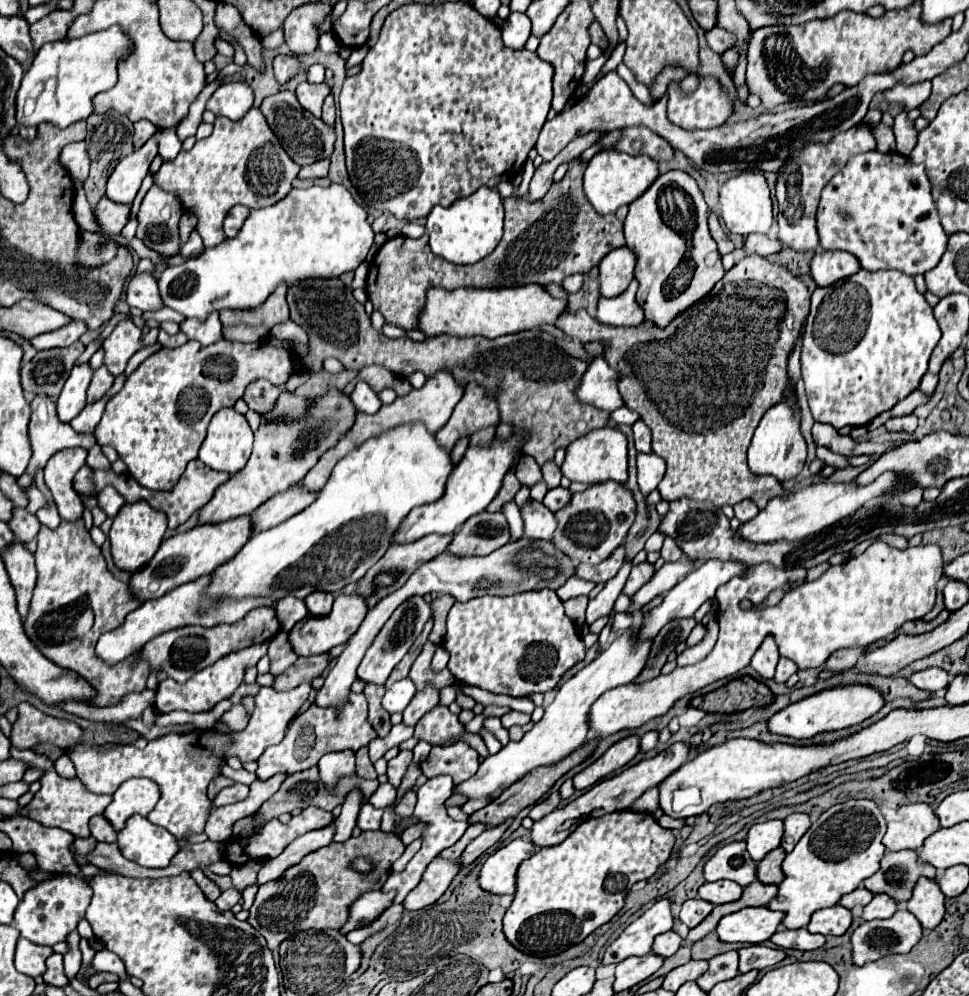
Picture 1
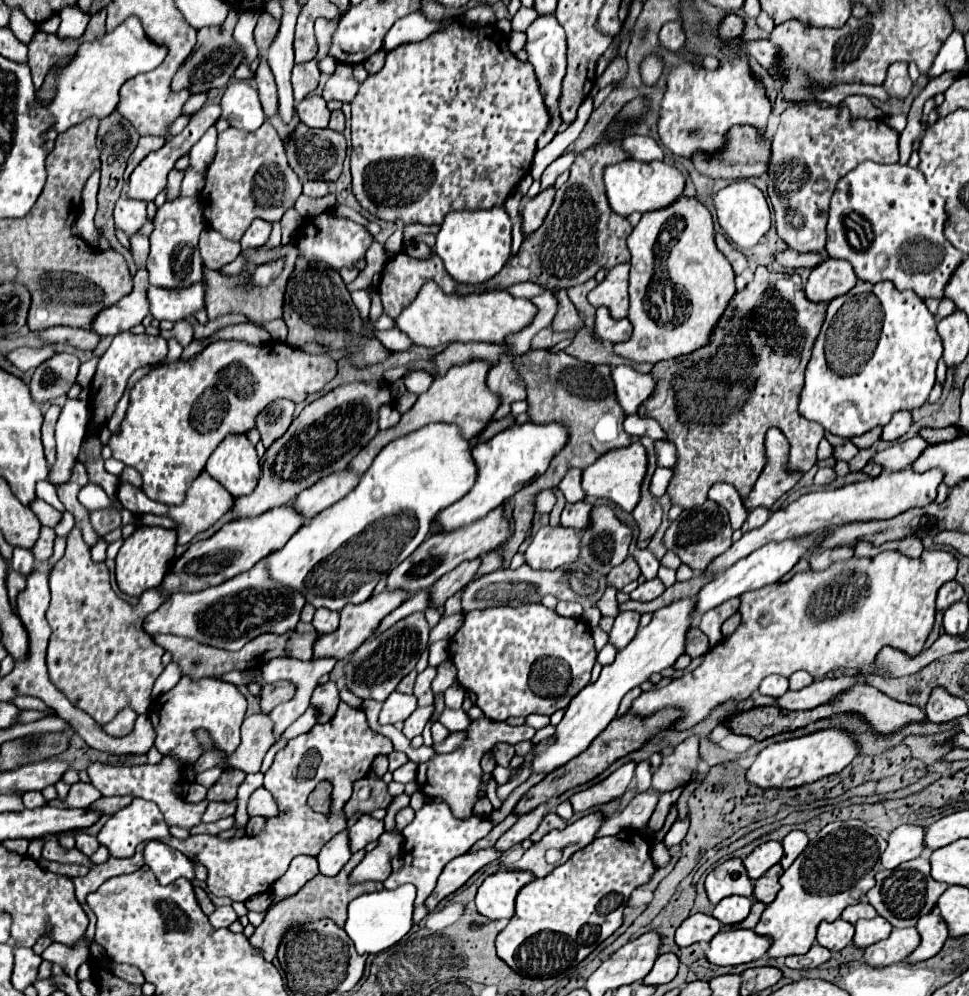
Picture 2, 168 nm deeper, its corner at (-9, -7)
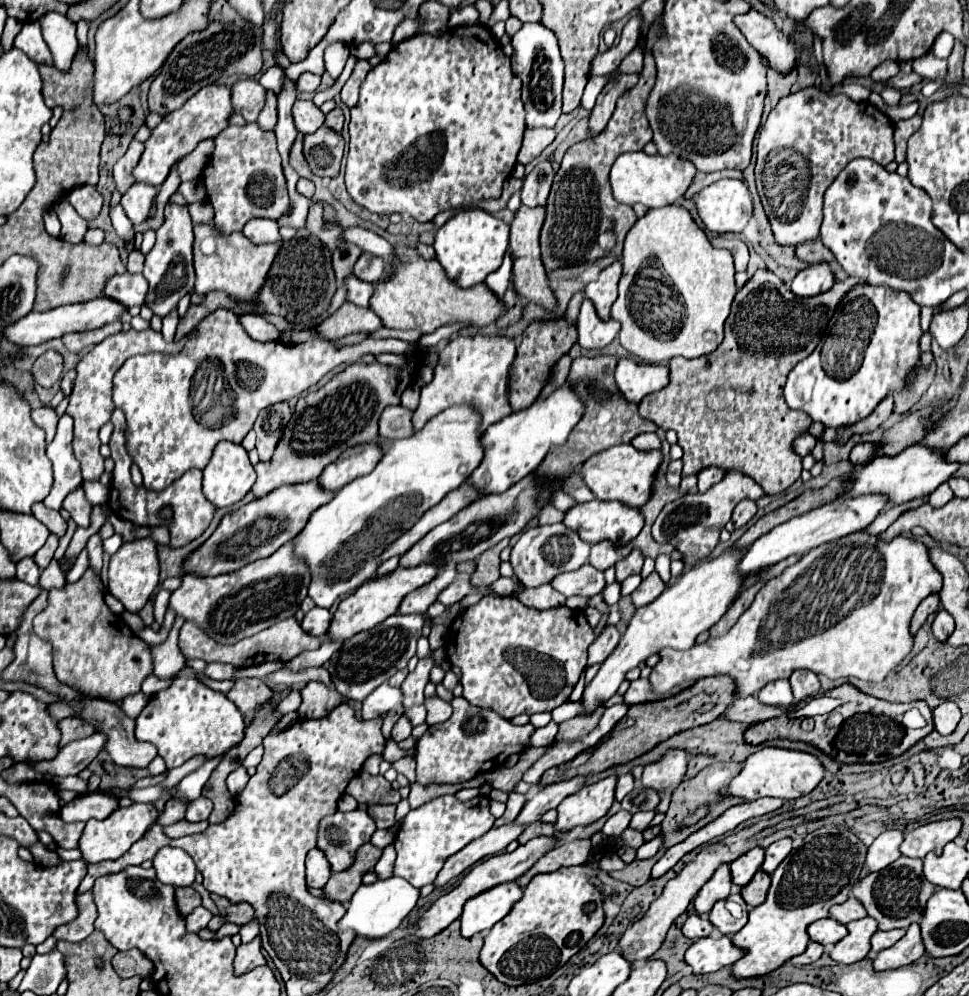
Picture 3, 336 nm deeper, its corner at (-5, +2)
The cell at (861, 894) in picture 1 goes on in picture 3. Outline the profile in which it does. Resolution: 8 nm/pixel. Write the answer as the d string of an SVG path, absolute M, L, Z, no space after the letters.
M850 895L846 903L834 905L834 907L830 909L830 917L836 919L838 923L842 923L842 925L848 925L850 921L856 921L856 919L866 917L866 911L862 909L862 903L860 903L856 897Z

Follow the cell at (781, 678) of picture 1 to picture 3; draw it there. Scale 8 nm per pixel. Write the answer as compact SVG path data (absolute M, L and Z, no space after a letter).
M792 673L790 685L792 685L792 693L794 693L796 701L804 701L822 691L820 681L814 673Z

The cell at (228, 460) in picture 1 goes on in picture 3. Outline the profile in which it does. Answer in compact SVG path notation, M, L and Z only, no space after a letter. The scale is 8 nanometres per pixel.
M222 441L204 469L202 491L216 509L222 509L238 503L252 489L254 481L256 473L248 461L246 449L242 445Z

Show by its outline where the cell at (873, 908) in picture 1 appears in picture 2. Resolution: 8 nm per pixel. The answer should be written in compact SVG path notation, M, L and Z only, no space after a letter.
M876 916L872 920L860 920L856 924L856 936L854 936L854 944L860 948L866 948L882 938L886 938L892 932L892 926L886 918Z

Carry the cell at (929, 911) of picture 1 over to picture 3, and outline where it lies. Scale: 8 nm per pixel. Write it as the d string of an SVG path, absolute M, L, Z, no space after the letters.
M914 923L914 925L908 927L906 935L894 947L880 951L872 959L872 967L874 967L874 971L898 969L898 967L906 967L906 965L916 963L922 955L924 955L922 939L920 939L920 933L918 933L918 923Z

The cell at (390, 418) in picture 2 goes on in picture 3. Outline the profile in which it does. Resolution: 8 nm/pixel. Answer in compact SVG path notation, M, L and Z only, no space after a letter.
M390 405L380 417L380 437L386 441L396 441L414 435L412 411L402 405Z

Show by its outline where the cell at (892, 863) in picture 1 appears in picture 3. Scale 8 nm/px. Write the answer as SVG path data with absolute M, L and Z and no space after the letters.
M900 857L886 869L866 875L852 889L852 895L864 905L866 913L878 921L880 931L908 929L912 923L918 923L922 919L922 909L926 907L926 901L932 893L934 887L922 877L922 859L910 857Z

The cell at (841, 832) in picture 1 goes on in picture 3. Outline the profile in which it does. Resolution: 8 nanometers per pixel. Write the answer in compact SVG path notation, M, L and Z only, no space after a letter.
M822 827L804 837L804 845L792 851L772 873L766 901L748 913L748 923L732 935L732 943L746 953L732 965L734 979L754 979L776 971L792 957L806 951L808 925L828 917L828 909L848 899L860 869L864 867L866 847L842 827Z

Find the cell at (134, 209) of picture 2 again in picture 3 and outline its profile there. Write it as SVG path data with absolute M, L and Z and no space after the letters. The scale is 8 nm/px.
M136 183L130 187L130 191L126 195L122 195L120 205L126 211L126 217L138 225L142 221L146 221L150 217L150 209L152 209L152 201L158 195L158 189L146 183Z

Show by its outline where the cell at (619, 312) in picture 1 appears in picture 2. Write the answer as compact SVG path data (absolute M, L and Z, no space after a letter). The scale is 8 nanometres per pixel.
M604 306L598 308L596 312L596 324L594 324L594 336L600 340L610 340L612 344L618 342L626 342L632 334L632 326L628 318L612 318L610 310L606 310Z

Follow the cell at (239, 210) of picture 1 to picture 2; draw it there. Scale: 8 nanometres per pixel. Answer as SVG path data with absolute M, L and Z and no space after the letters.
M256 218L256 220L254 220L250 226L248 226L248 230L244 232L244 236L242 236L242 240L240 240L242 250L246 252L246 250L260 248L260 246L262 246L262 244L268 240L270 230L272 230L272 224L270 224L270 222Z

